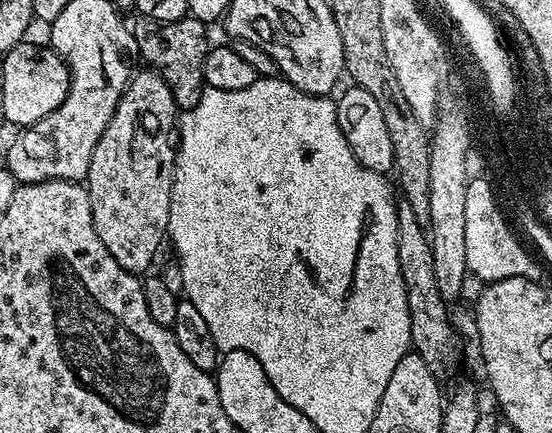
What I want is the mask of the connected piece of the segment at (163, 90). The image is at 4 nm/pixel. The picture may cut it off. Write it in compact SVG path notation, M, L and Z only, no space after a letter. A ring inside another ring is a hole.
M138 70L130 79L107 129L91 153L87 176L91 217L107 253L134 273L148 272L161 242L166 242L175 173L175 128L179 108L158 71Z

